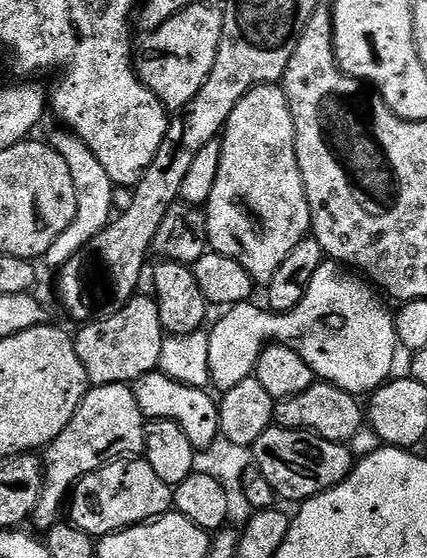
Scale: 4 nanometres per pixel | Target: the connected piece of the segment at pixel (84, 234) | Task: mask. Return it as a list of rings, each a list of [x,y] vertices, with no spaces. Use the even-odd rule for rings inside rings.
[[[72,133],[65,134],[52,139],[52,145],[58,150],[60,157],[64,157],[68,170],[72,173],[72,185],[76,189],[76,217],[72,217],[72,225],[68,225],[68,229],[64,229],[64,233],[60,233],[56,241],[52,241],[52,246],[44,257],[44,263],[54,267],[53,269],[61,269],[65,263],[72,261],[72,257],[76,257],[76,253],[80,253],[80,249],[84,249],[88,241],[95,239],[110,224],[114,215],[112,197],[115,185],[112,177],[104,173],[104,165],[96,161],[88,145],[84,145]]]

